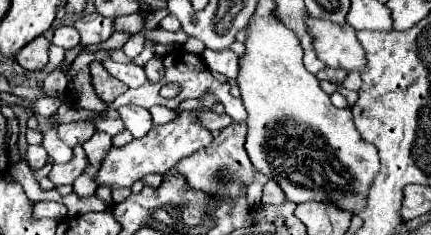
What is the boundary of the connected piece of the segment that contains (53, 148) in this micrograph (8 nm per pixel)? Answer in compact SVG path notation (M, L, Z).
M49 118L49 130L45 132L45 136L43 136L43 146L45 146L45 150L47 150L47 154L51 156L51 160L55 162L55 164L65 164L65 162L69 162L71 158L73 158L73 150L65 144L65 142L61 142L59 138L57 138L57 134L55 134L55 130L57 130L57 126L55 126L55 120L53 118Z

